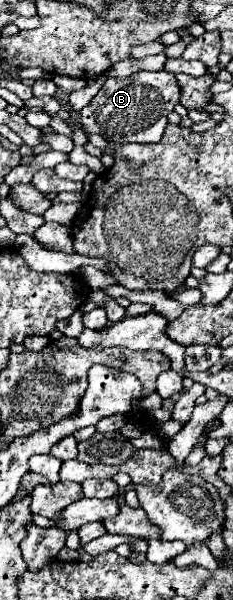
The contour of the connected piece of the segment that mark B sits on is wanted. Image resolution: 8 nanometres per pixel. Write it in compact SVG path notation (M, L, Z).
M137 71L127 79L107 79L93 101L83 107L81 127L85 133L97 133L113 143L157 143L167 127L167 115L177 103L179 85L171 73Z

